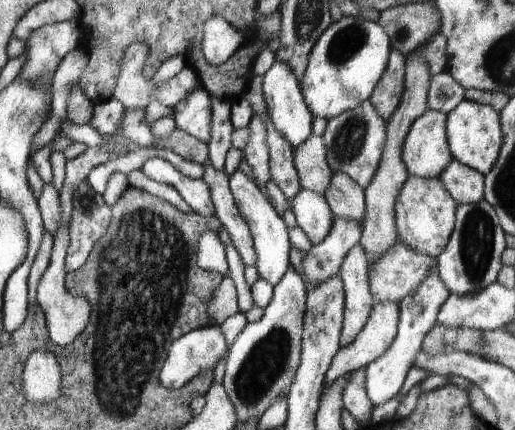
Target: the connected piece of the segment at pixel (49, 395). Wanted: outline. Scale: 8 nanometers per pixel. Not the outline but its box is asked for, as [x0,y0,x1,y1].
[22,348,62,404]

